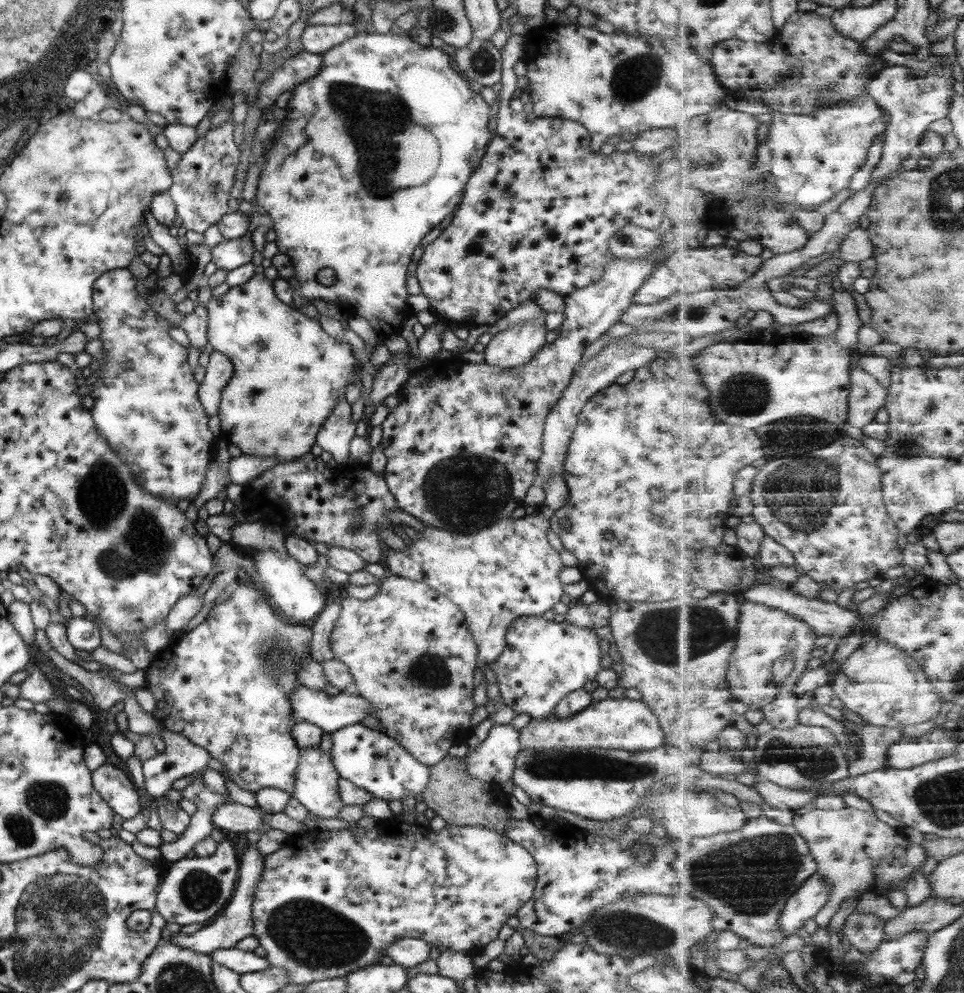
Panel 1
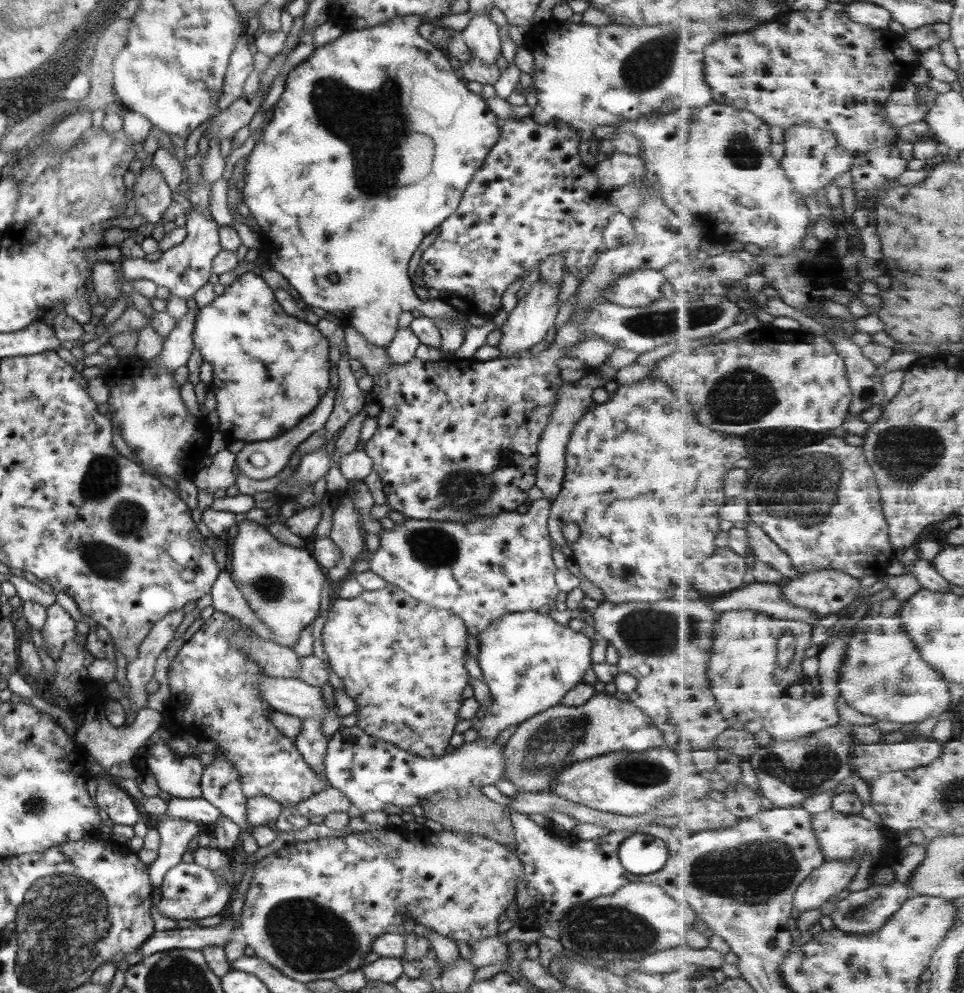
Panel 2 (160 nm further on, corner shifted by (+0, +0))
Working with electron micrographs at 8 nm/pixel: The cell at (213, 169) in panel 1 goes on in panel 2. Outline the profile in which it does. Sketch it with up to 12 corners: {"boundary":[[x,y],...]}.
{"boundary":[[197,153],[185,161],[186,237],[156,261],[123,257],[123,278],[145,278],[189,300],[222,249],[200,180]]}

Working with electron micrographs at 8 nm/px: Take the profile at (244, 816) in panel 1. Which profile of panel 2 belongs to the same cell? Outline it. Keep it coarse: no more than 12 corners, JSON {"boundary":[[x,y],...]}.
{"boundary":[[171,797],[164,817],[204,829],[223,815],[201,797]]}

